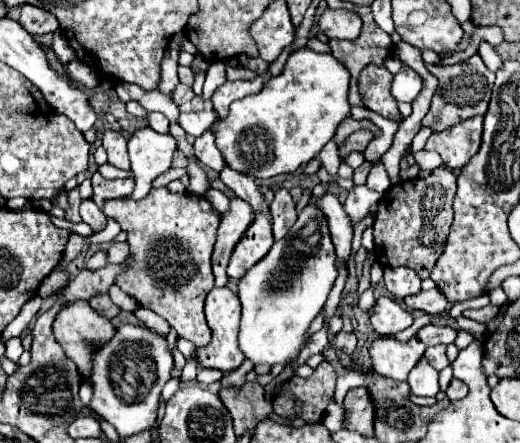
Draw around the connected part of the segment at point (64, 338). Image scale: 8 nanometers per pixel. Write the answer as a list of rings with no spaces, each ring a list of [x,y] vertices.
[[[69,303],[55,319],[53,323],[53,333],[59,339],[59,345],[67,351],[67,357],[79,367],[79,373],[83,377],[91,377],[91,361],[93,361],[93,353],[95,349],[99,349],[101,345],[105,345],[109,339],[113,339],[115,335],[115,327],[111,325],[109,319],[103,319],[101,315],[97,315],[89,303]]]

